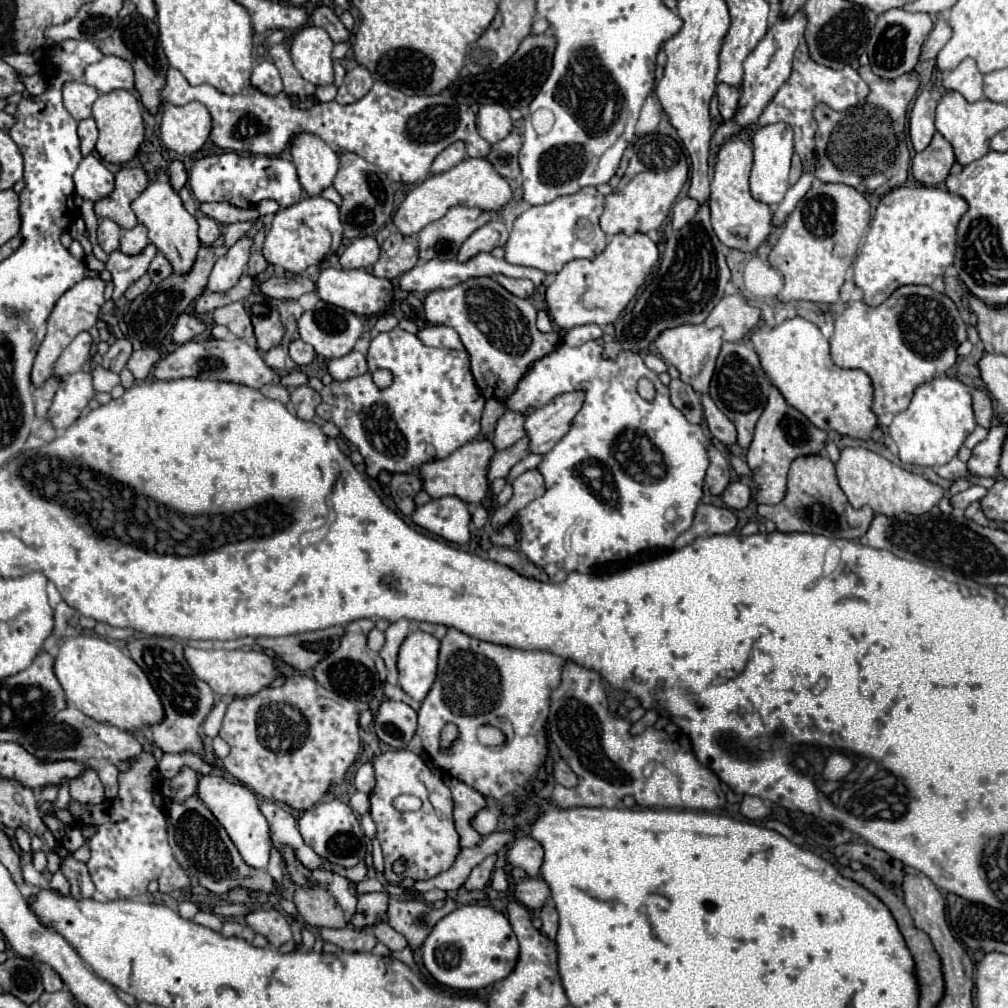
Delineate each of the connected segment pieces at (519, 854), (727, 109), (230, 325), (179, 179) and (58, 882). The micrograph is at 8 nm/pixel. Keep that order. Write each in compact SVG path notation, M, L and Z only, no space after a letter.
M520 836L508 850L508 862L526 870L530 878L540 878L540 868L544 862L544 848L532 836Z
M718 82L716 96L718 96L718 102L720 102L720 114L722 114L722 118L724 120L730 120L734 116L734 112L736 112L740 90L734 88L734 86L728 86L728 84Z
M232 302L228 306L216 308L212 312L212 318L214 318L216 324L226 326L232 334L236 334L242 340L254 336L252 324L250 324L250 316L248 316L248 312L244 310L244 306L240 302Z
M174 160L170 166L168 166L168 172L170 172L170 184L174 184L174 190L180 192L188 180L188 174L184 170L184 164L180 160Z
M58 870L58 872L50 878L48 888L50 888L50 890L54 890L54 892L58 892L58 894L62 894L62 896L66 896L66 894L68 894L68 890L70 890L70 884L68 884L68 880L62 876L62 872Z

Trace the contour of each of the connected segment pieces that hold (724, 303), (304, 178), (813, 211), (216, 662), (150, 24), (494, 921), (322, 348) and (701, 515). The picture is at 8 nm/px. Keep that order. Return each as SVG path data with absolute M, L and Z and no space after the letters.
M742 294L724 296L706 318L706 326L720 326L724 330L724 340L728 342L740 342L758 326L758 322L760 308L750 306Z
M298 134L290 144L292 162L298 168L298 178L308 196L320 196L322 190L334 184L338 172L338 154L314 134Z
M816 184L798 202L794 212L788 216L778 242L774 244L768 260L784 276L784 288L776 296L780 302L812 300L812 302L836 302L840 286L846 280L848 268L854 264L870 228L870 204L858 190L846 184Z
M186 646L184 648L184 656L188 660L188 664L192 666L194 674L204 680L218 696L250 696L250 694L258 694L260 690L268 688L276 678L280 678L280 670L274 664L274 658L270 658L264 652L256 652L256 650L196 650Z
M138 12L122 18L120 26L114 30L114 34L102 42L98 42L98 50L102 54L112 54L118 58L124 58L126 62L132 64L134 72L136 72L136 90L140 94L142 104L146 106L146 110L154 116L158 114L158 110L162 108L162 88L166 86L166 72L170 68L168 58L162 50L160 44L160 36L158 36L158 26L154 20L148 20L144 16L140 16Z
M468 904L444 916L422 944L424 966L428 972L450 988L478 990L506 978L518 962L518 940L502 912L490 906Z
M318 300L316 306L308 312L304 312L298 320L298 332L300 338L310 344L318 356L322 358L340 358L346 356L348 352L352 352L356 340L362 336L362 322L356 314L338 308L334 304L326 304L324 300Z
M700 504L694 516L694 524L690 530L686 530L678 540L676 546L686 546L694 538L700 536L714 536L714 534L730 534L736 528L736 514L730 508L716 508L708 504Z

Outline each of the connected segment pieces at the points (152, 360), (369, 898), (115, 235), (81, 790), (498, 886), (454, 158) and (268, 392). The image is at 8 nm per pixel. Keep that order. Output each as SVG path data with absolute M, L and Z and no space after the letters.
M142 348L130 356L126 368L134 374L136 380L146 380L158 360L160 360L160 354L154 348Z
M370 892L356 894L358 896L358 912L350 916L350 924L354 928L372 928L374 920L384 920L388 914L388 894L386 892Z
M102 220L102 222L98 224L96 236L98 236L98 244L102 246L102 250L104 250L106 254L112 254L112 252L118 250L118 246L120 246L122 228L120 228L116 222L112 222L112 220Z
M88 770L82 778L74 778L70 784L70 794L74 800L78 800L80 804L100 804L106 800L104 796L104 786L98 778L96 770Z
M496 868L496 870L494 870L494 876L492 876L490 886L492 886L494 890L506 890L506 888L508 888L508 876L506 876L504 868Z
M462 140L454 142L452 146L448 146L446 150L442 150L436 160L432 162L432 172L438 174L438 172L446 172L450 170L452 166L456 166L458 162L462 162L466 156L466 144L462 144Z
M268 384L268 386L262 386L260 388L260 392L264 394L264 396L268 396L268 398L272 398L272 400L278 400L278 402L282 402L282 404L286 404L288 400L290 400L290 392L284 388L284 386L274 386L274 384Z

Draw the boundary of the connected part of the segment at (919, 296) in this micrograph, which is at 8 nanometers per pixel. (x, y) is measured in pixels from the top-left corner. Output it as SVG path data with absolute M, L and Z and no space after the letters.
M900 286L884 304L866 306L864 302L852 302L838 318L834 334L830 336L832 360L840 368L864 370L874 384L874 406L872 410L882 416L886 412L898 414L908 408L912 392L918 384L932 380L948 372L956 362L956 348L966 340L966 324L958 314L956 304L934 292L930 286Z

